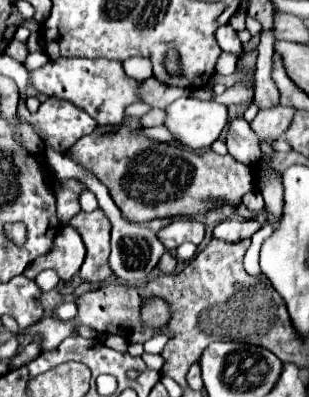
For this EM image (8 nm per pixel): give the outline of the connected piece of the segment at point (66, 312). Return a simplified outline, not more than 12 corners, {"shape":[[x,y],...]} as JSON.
{"shape":[[74,302],[60,304],[54,314],[62,320],[74,320],[78,308]]}

